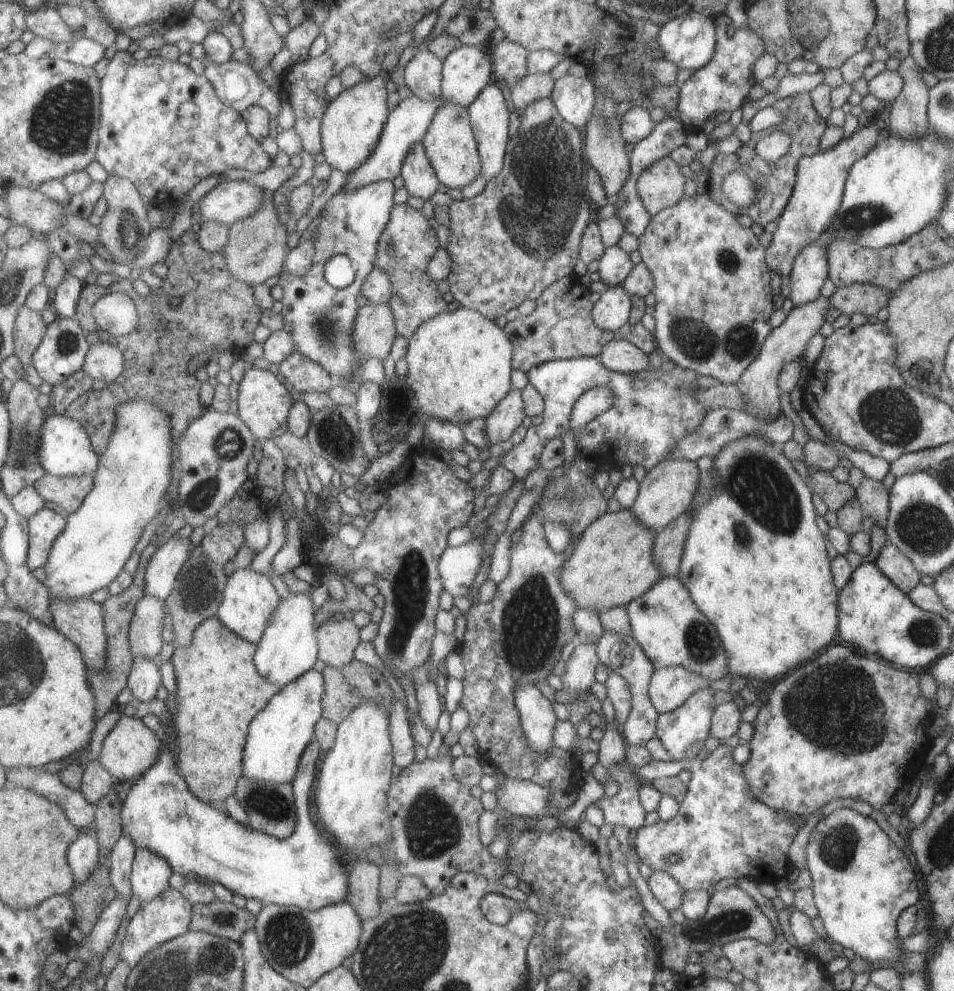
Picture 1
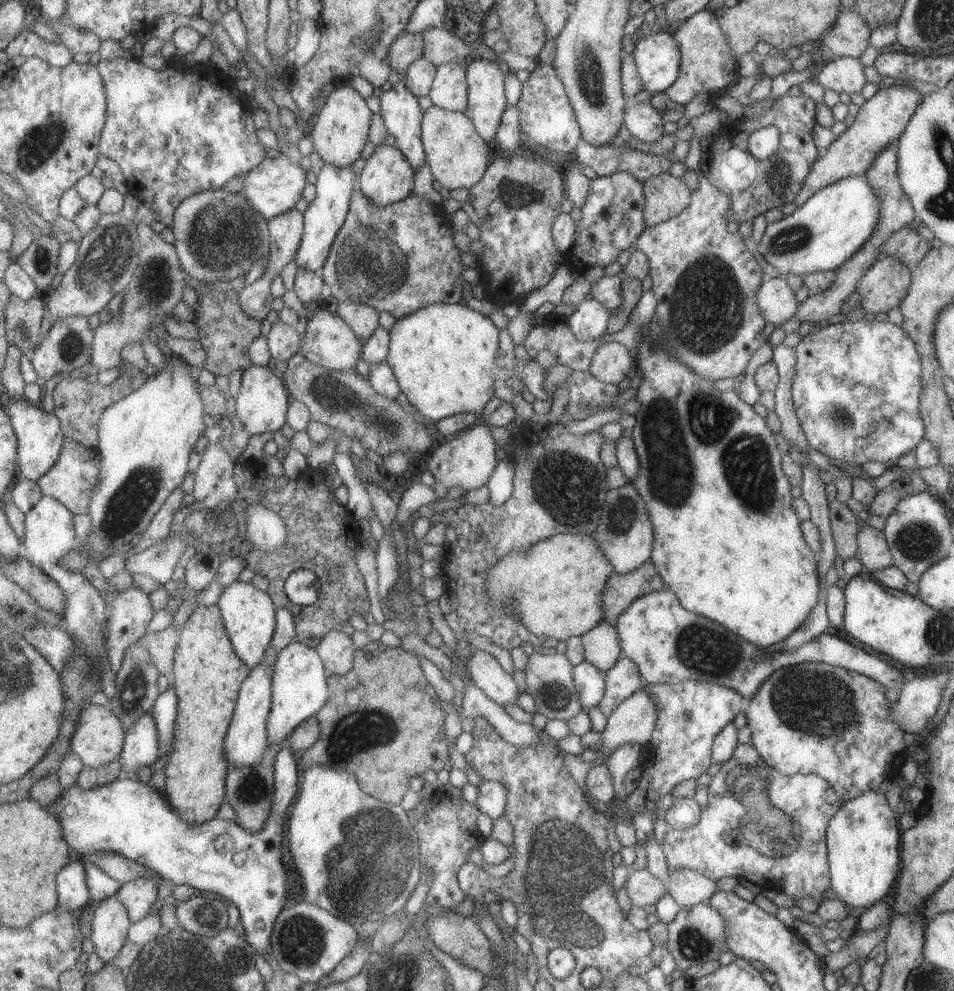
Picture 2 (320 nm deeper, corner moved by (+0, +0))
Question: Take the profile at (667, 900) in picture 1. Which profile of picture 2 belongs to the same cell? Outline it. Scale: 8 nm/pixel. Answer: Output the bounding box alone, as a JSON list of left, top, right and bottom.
[624,868,667,908]

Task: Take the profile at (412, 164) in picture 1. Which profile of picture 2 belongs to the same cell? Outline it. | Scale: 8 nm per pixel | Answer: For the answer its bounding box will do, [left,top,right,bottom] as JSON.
[380,78,427,168]

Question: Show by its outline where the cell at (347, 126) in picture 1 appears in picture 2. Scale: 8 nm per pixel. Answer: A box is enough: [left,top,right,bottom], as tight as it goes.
[312,86,374,167]

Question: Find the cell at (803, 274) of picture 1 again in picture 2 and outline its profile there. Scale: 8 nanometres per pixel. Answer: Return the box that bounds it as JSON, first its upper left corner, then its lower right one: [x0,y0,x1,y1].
[756,276,799,327]

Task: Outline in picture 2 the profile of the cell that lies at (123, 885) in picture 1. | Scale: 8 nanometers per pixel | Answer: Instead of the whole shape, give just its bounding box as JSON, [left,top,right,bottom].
[91,894,131,963]

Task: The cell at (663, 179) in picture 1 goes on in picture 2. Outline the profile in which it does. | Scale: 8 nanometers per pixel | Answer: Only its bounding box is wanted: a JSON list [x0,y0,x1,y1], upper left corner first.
[642,171,691,227]

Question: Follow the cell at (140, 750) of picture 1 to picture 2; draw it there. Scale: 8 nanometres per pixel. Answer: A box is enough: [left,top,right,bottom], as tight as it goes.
[72,703,126,766]

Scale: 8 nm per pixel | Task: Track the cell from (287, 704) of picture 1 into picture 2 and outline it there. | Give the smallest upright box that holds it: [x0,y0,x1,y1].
[268,640,330,744]

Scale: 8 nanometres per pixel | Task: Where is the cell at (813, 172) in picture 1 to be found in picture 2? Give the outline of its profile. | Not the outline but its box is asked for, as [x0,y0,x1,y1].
[792,82,922,206]

